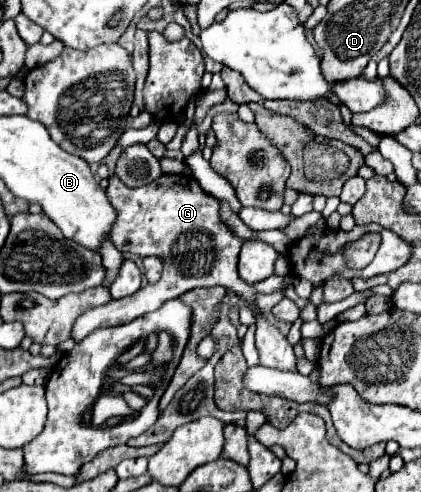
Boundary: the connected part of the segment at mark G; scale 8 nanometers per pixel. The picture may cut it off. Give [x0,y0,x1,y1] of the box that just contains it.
[71,177,295,371]

